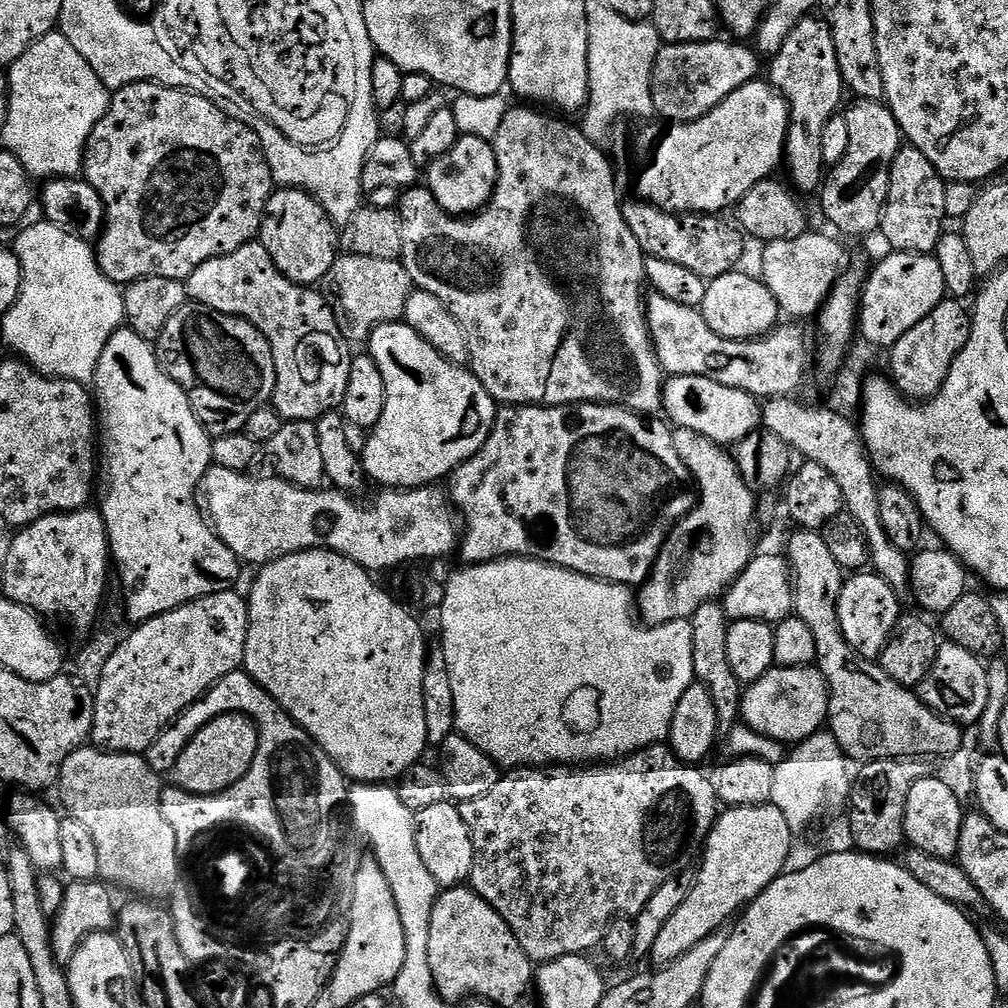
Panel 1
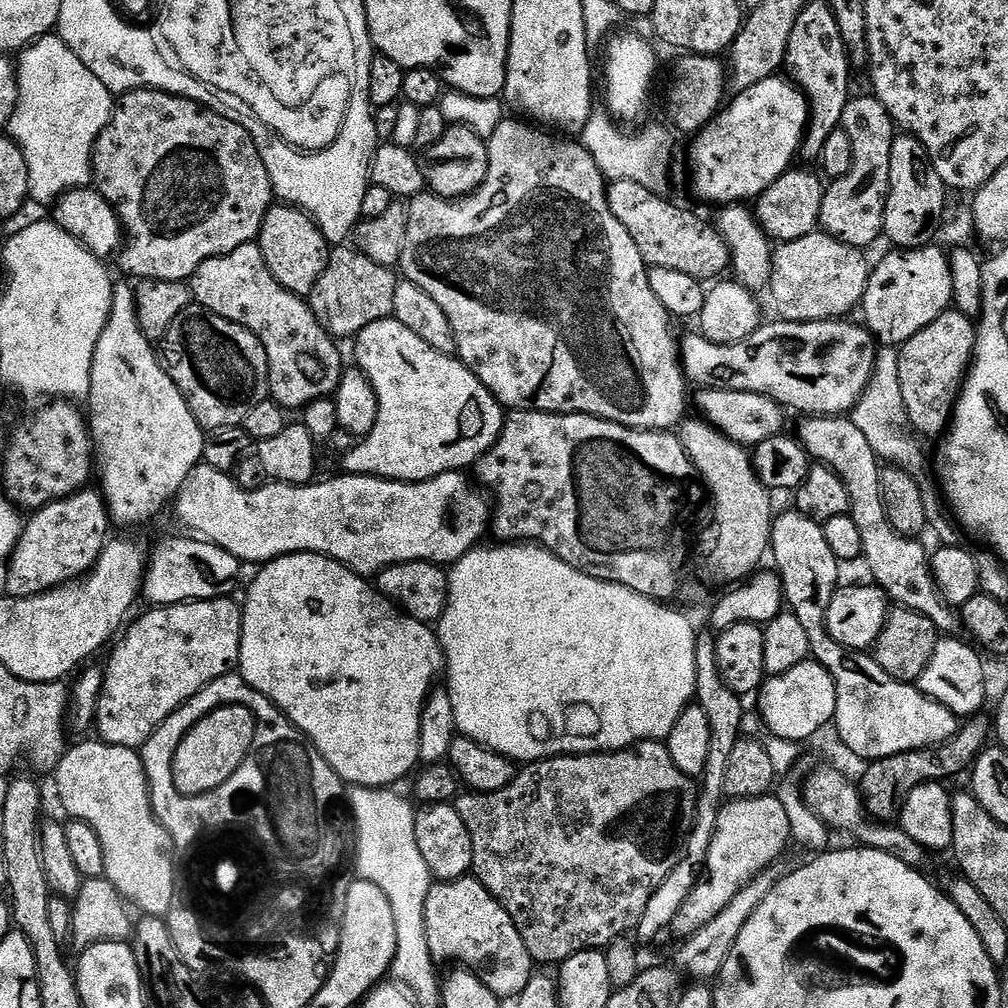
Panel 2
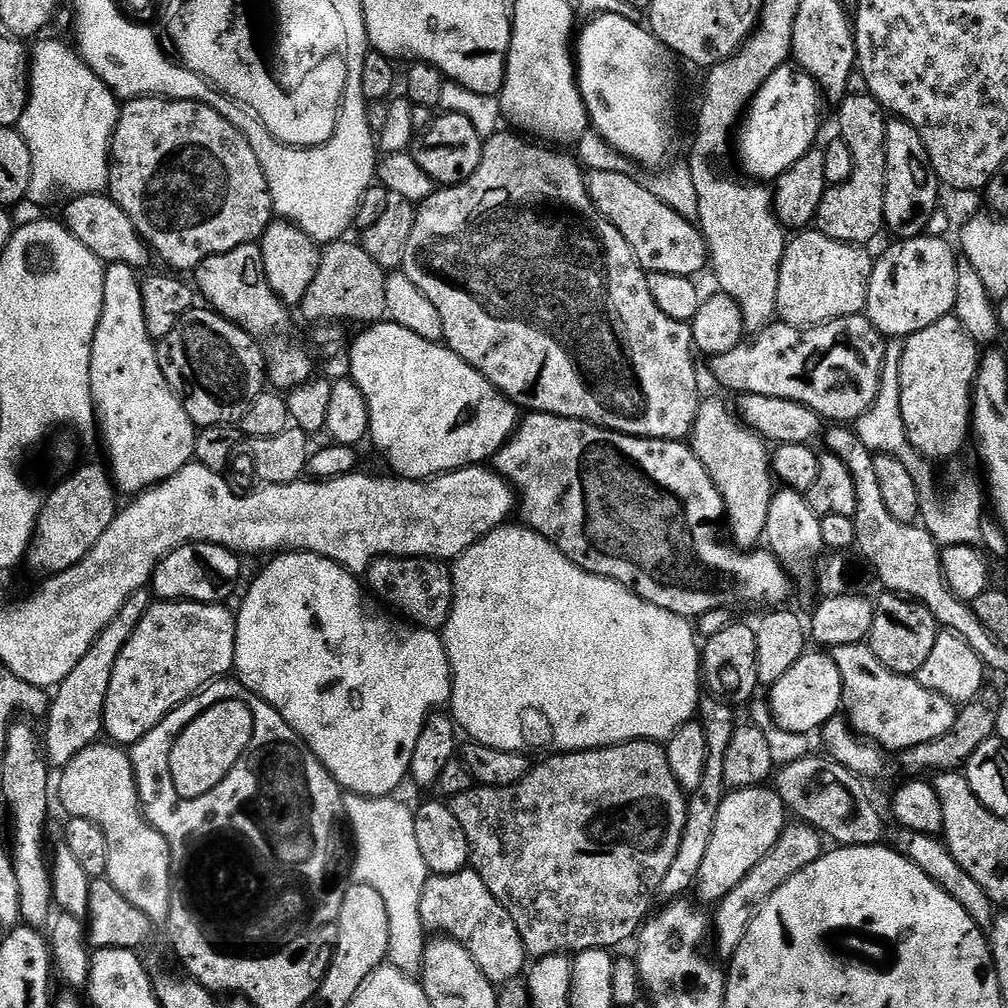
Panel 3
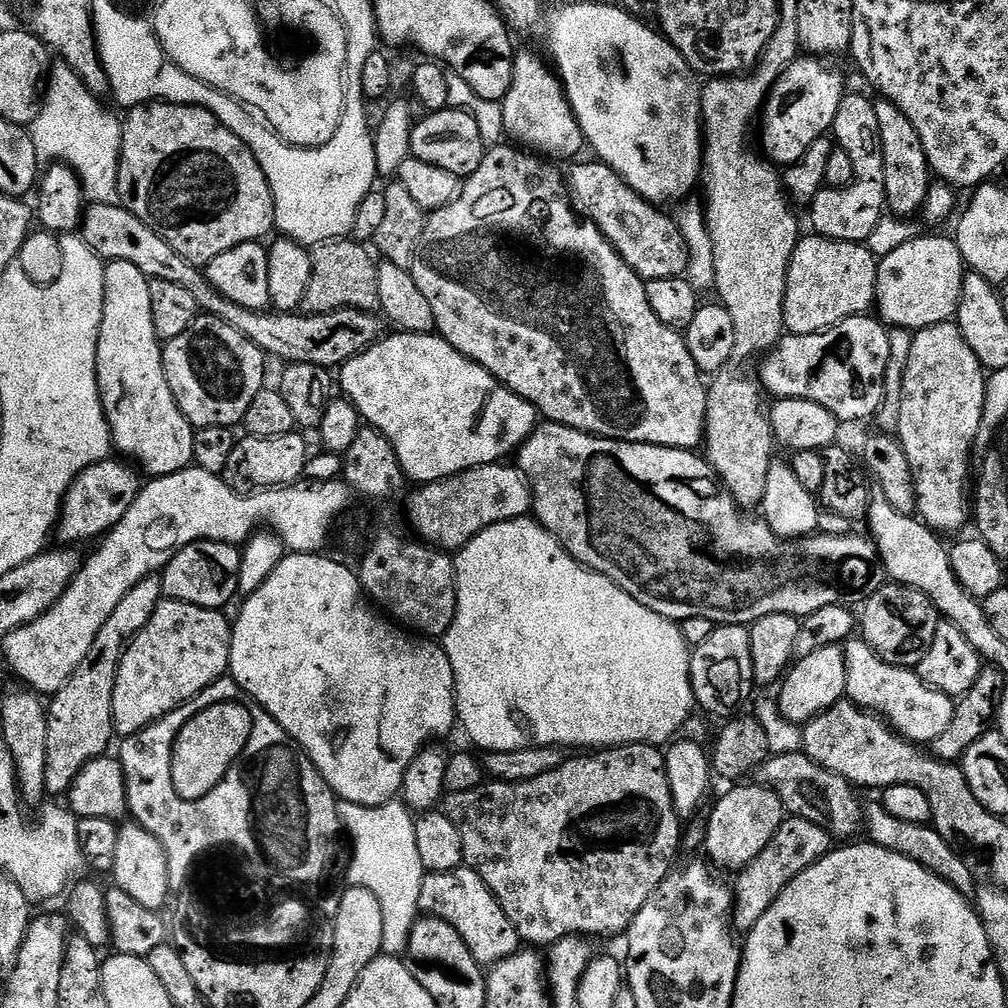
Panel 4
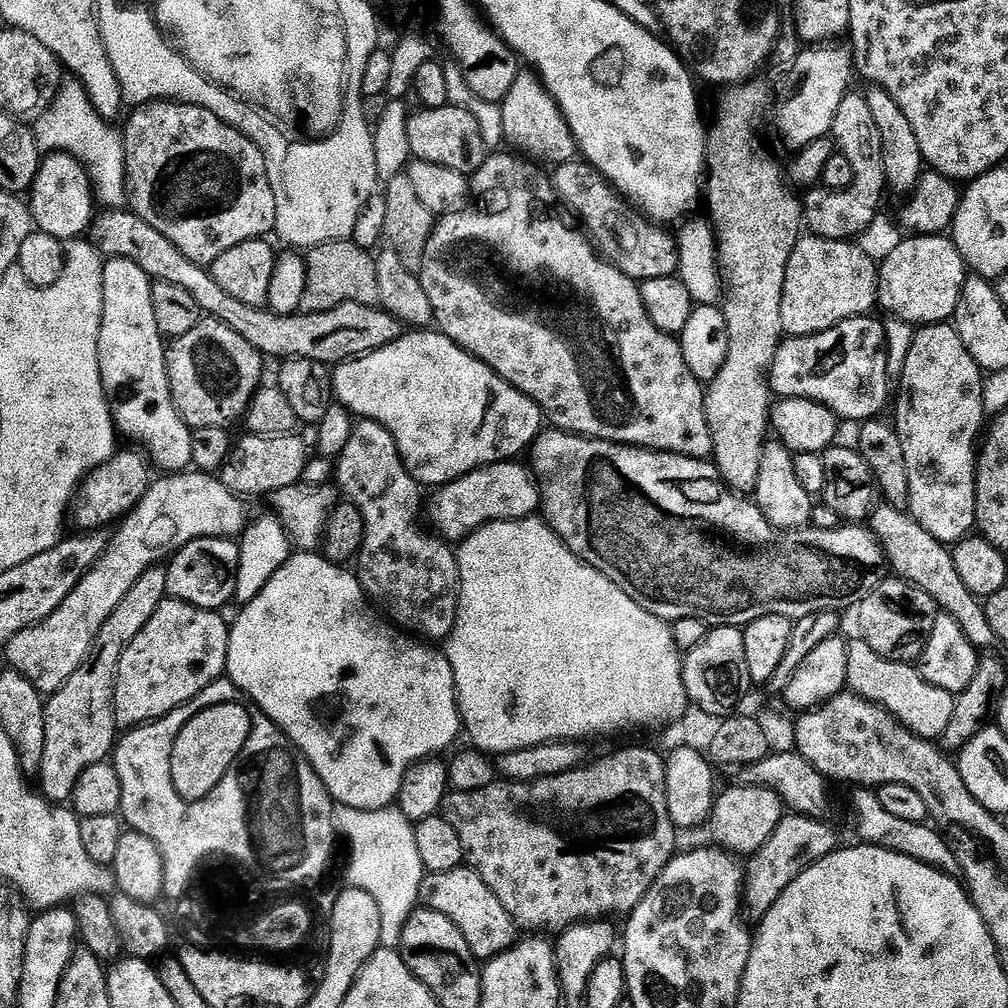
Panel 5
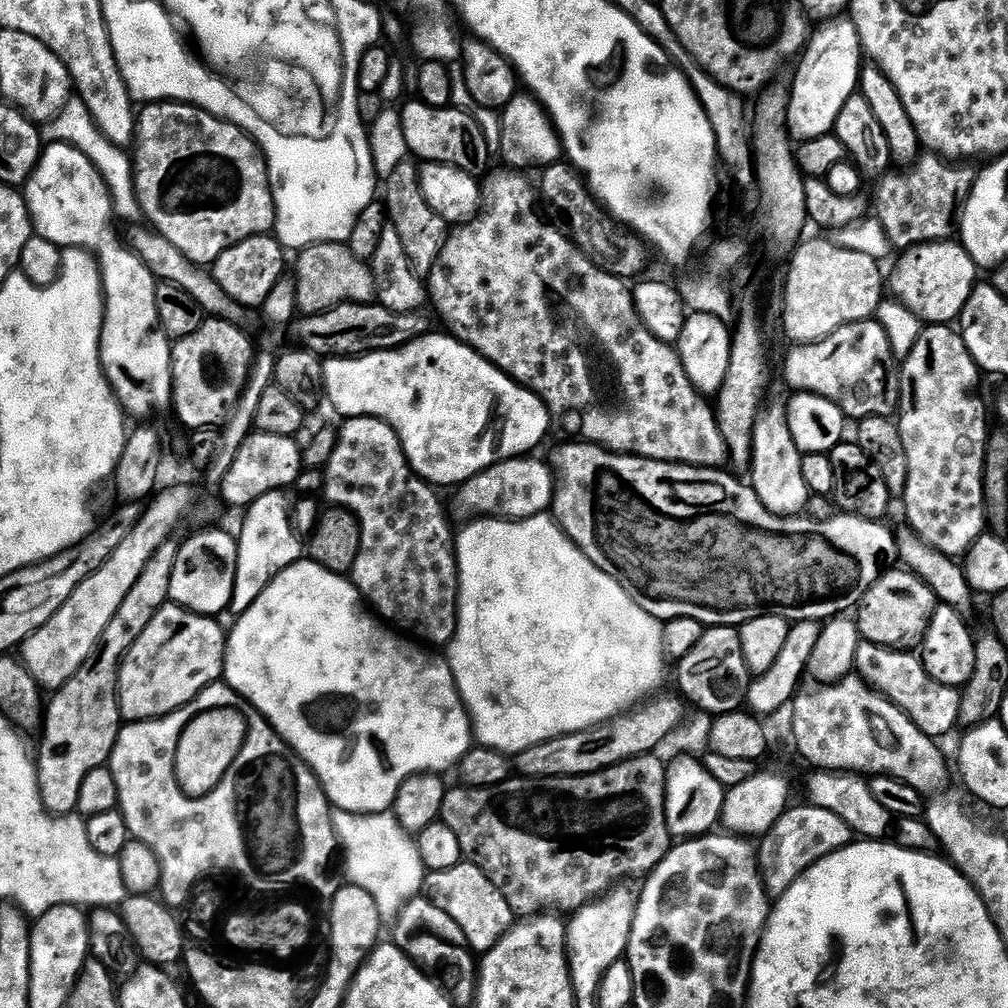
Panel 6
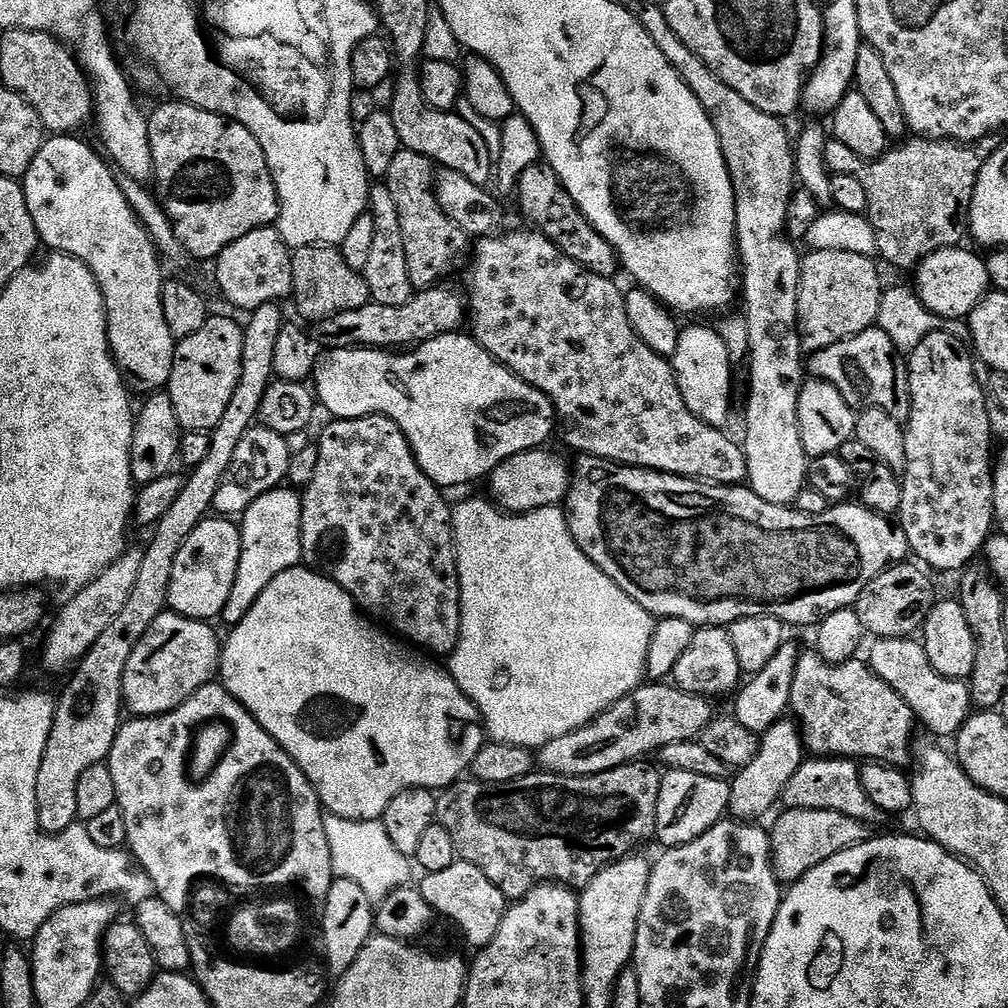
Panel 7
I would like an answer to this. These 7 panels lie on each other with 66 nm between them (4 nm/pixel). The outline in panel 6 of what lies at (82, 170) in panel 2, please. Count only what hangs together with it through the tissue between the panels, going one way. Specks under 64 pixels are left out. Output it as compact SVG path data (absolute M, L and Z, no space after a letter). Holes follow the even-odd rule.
M79 98L69 100L68 105L64 107L59 115L43 125L42 132L49 141L74 146L82 154L86 154L86 158L90 158L90 162L100 171L102 178L106 182L108 194L112 197L112 206L115 215L119 217L121 221L123 221L122 219L138 219L136 221L141 219L142 213L140 203L138 202L138 194L136 193L133 159L123 149L117 147L116 144L111 144L111 142L105 138L102 130L94 122L94 118L90 114L90 110L85 106L83 100Z

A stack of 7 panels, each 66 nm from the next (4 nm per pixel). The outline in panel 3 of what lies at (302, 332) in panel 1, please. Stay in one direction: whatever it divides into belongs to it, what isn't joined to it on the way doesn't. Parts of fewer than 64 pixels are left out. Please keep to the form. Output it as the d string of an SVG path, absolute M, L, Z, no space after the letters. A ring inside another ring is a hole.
M259 243L243 244L226 254L206 258L195 268L195 276L195 287L199 295L200 292L204 295L203 303L211 311L226 317L231 324L243 328L266 345L266 380L273 389L291 390L313 379L313 353L288 340L288 331L292 328L292 316L288 312L291 311L289 305L282 303L274 290L270 290L270 282L266 282Z

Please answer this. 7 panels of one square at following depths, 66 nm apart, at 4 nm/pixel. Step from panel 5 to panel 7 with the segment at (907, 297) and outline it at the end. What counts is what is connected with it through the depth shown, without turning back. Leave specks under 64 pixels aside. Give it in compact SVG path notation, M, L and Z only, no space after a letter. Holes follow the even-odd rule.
M968 246L943 248L930 254L921 264L916 265L914 290L926 306L926 310L942 317L945 322L963 321L972 315L973 310L980 305L981 298L987 296L990 291L984 262L985 257L975 256Z

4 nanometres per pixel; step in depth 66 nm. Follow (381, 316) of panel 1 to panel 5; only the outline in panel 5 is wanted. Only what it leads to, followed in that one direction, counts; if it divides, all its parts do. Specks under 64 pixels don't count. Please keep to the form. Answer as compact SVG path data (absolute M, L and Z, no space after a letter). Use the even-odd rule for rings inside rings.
M351 239L331 240L307 249L304 262L306 288L302 294L300 312L325 312L346 302L379 305L378 274L372 252L364 252Z

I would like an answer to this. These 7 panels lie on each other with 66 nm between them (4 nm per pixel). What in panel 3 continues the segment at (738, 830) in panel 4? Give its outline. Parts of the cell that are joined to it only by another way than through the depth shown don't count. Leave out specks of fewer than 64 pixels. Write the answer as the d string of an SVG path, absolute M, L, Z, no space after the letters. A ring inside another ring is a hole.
M771 787L738 788L729 791L724 797L722 806L718 806L718 818L714 822L714 834L710 838L710 847L706 849L706 858L702 858L702 870L694 885L695 895L700 895L708 906L715 905L762 858L766 858L770 846L778 842L778 838L786 827L786 806L782 798Z

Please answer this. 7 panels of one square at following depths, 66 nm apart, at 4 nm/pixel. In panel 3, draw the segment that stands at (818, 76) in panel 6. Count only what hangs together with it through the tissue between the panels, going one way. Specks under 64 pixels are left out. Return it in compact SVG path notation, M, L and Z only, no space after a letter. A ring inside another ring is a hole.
M795 66L775 70L766 79L744 112L734 140L734 152L740 155L741 166L753 181L775 182L812 149L820 132L820 104L820 88Z

